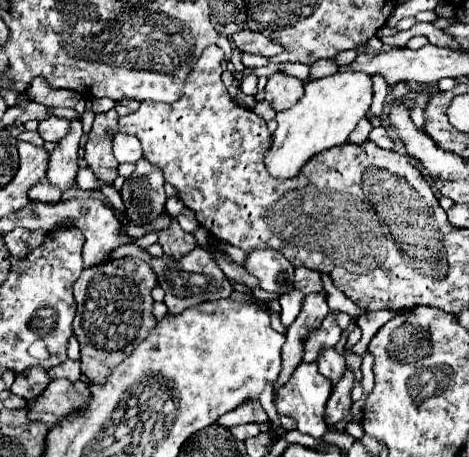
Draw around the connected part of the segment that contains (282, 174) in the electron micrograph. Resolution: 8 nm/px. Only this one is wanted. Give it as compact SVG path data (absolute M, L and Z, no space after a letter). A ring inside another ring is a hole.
M345 71L305 83L305 95L289 111L277 113L277 131L273 145L265 155L265 167L275 179L293 179L311 157L347 143L355 125L365 117L371 105L371 77L367 73Z

